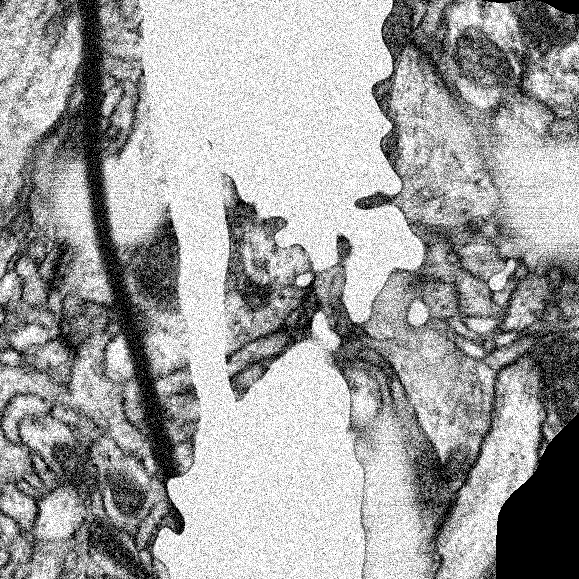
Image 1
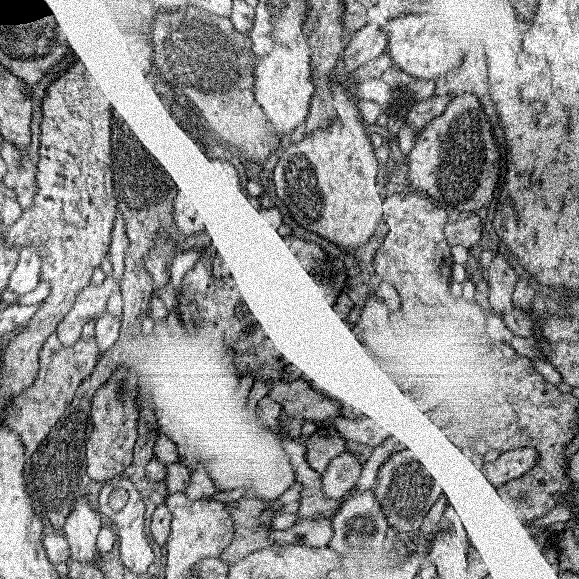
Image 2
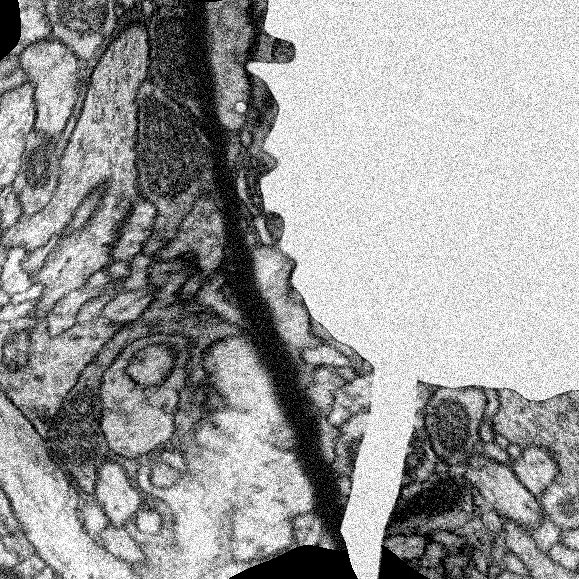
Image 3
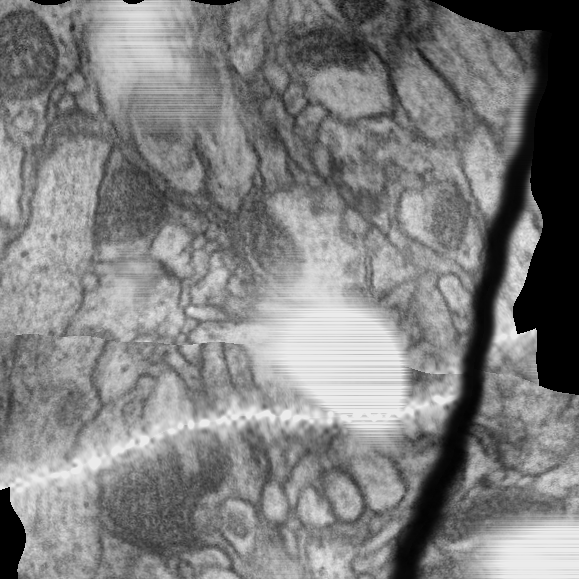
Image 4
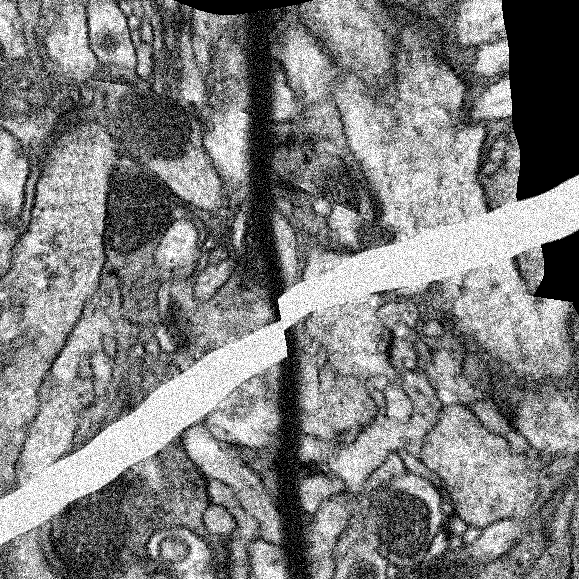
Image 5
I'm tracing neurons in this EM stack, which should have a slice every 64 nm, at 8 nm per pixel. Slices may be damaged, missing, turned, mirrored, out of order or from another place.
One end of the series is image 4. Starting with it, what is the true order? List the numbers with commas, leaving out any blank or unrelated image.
4, 5, 2, 3, 1

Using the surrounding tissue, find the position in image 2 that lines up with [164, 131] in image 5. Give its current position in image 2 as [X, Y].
[208, 64]

